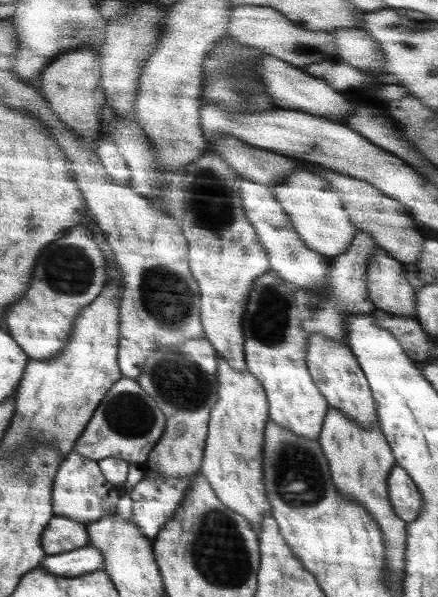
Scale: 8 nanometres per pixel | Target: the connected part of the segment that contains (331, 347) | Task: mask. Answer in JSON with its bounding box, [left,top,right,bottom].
[307,332,379,427]

